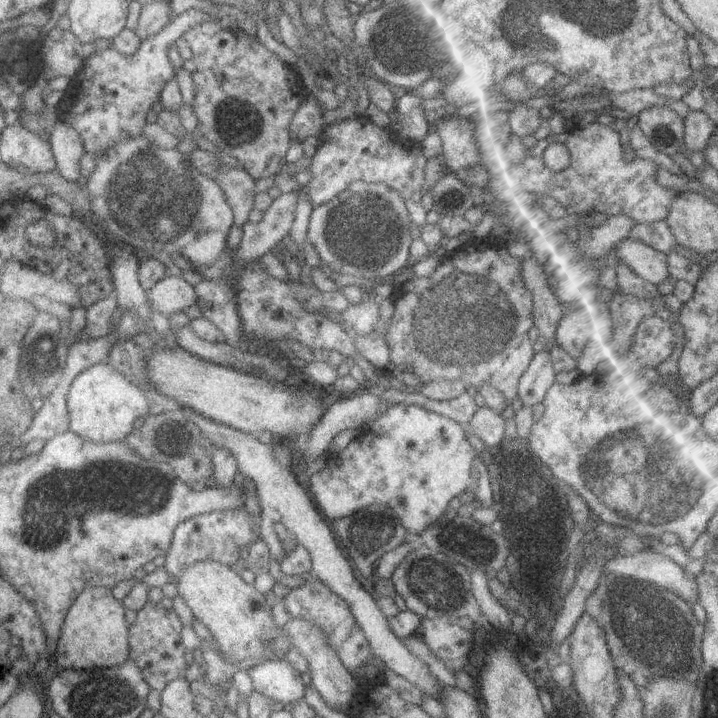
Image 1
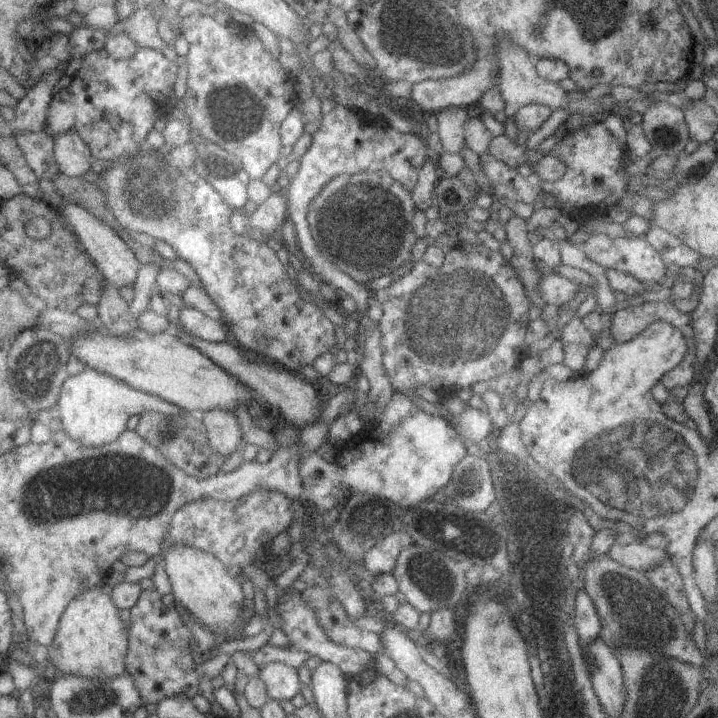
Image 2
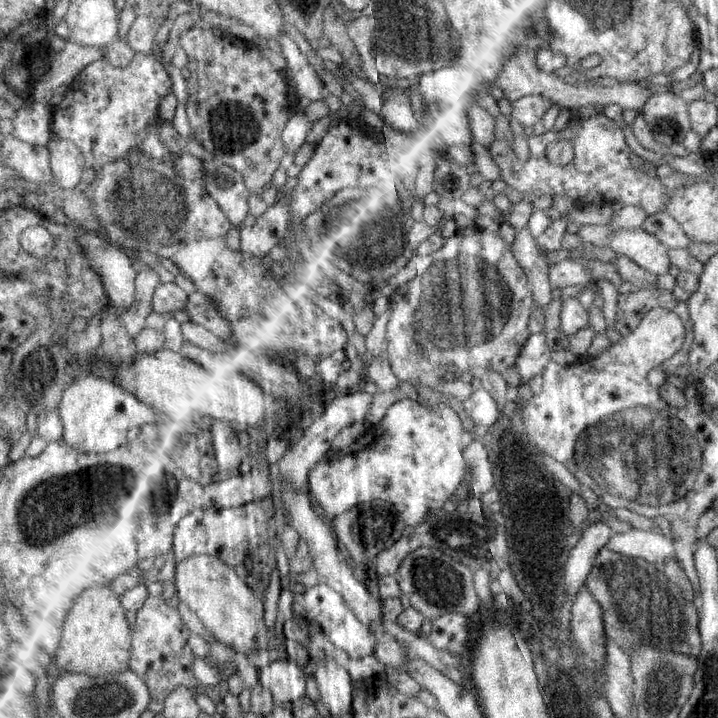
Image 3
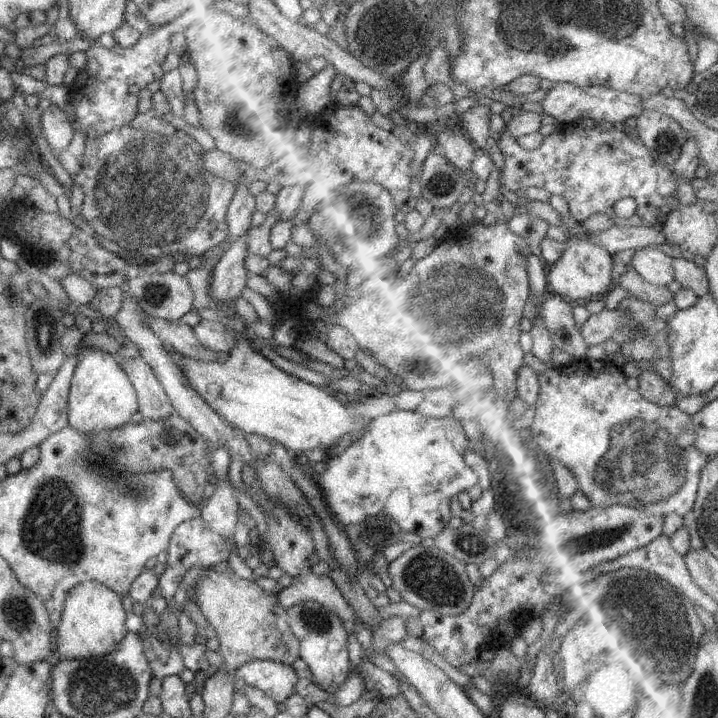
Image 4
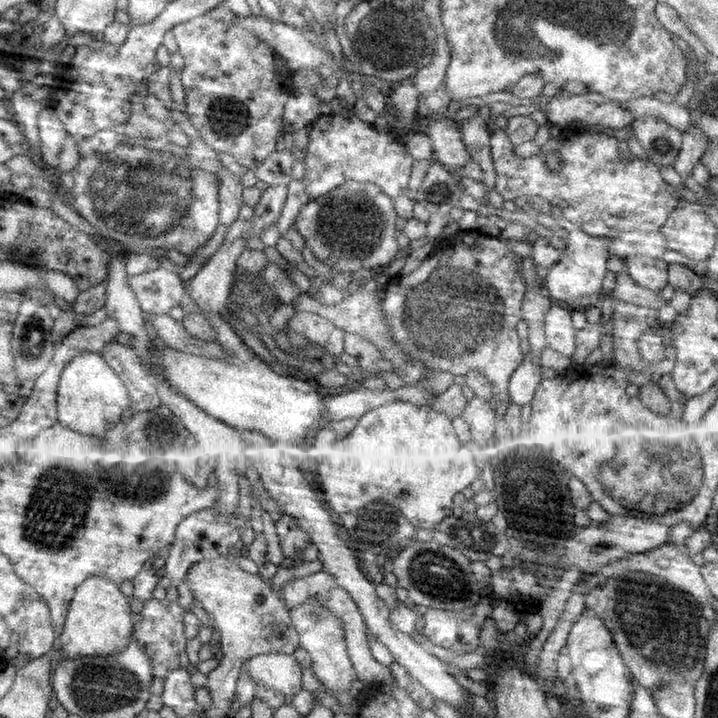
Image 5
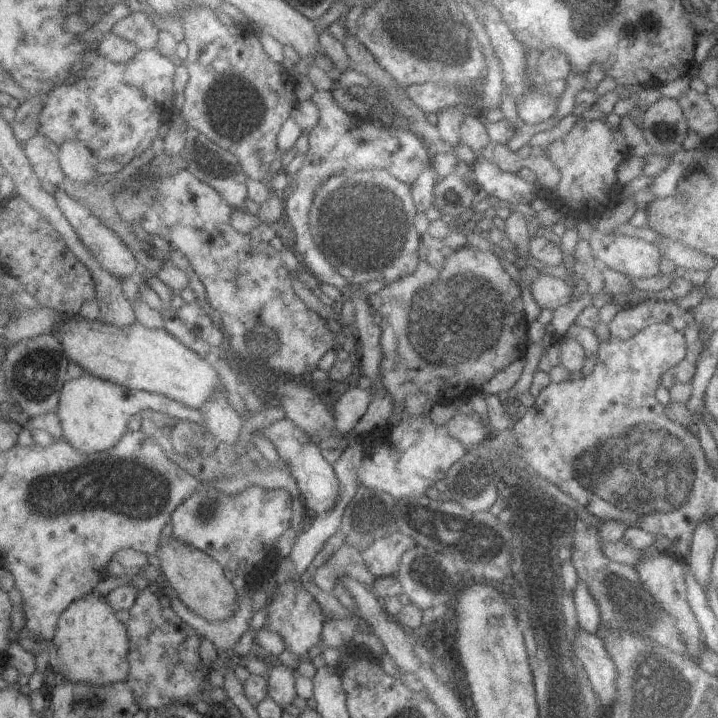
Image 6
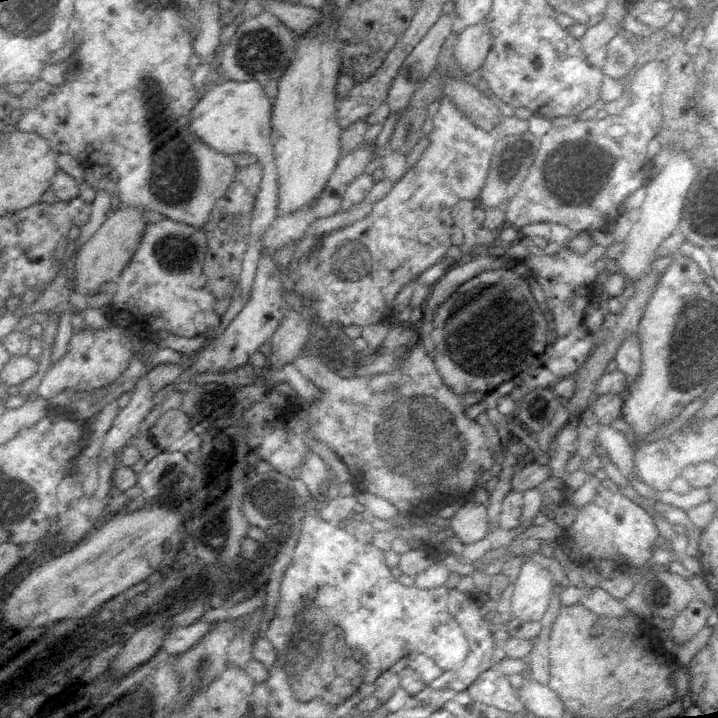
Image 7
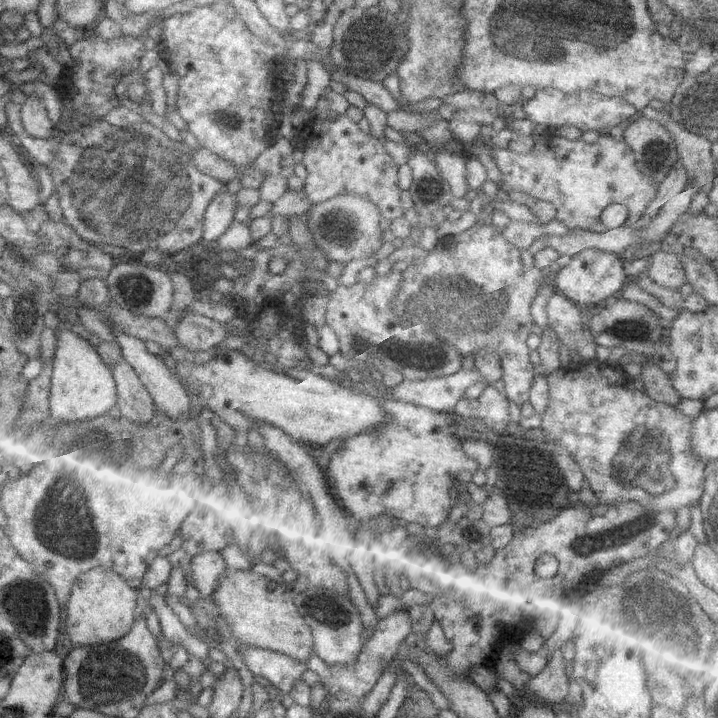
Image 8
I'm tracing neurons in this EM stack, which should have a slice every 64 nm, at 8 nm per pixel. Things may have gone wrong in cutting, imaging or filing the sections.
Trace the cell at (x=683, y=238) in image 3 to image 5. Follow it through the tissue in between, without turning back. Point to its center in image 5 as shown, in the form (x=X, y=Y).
(x=633, y=242)

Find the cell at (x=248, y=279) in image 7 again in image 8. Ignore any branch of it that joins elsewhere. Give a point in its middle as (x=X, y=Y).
(x=83, y=388)

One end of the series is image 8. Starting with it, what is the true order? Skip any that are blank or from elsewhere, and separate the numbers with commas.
8, 4, 5, 1, 3, 2, 6, 7

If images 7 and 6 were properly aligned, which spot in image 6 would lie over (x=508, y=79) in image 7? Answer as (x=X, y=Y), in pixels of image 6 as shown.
(x=126, y=144)

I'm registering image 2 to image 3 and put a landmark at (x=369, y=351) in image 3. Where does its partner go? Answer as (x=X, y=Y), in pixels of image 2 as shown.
(x=363, y=347)

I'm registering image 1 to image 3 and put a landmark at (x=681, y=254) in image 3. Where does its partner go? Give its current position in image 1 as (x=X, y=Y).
(x=676, y=261)

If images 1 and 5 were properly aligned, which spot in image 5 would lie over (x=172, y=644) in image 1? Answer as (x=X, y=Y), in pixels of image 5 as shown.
(x=176, y=638)

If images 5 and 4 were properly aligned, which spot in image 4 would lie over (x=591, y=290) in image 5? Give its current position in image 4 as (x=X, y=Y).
(x=595, y=284)

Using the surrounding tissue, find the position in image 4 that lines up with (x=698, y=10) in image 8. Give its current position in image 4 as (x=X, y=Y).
(x=708, y=2)

